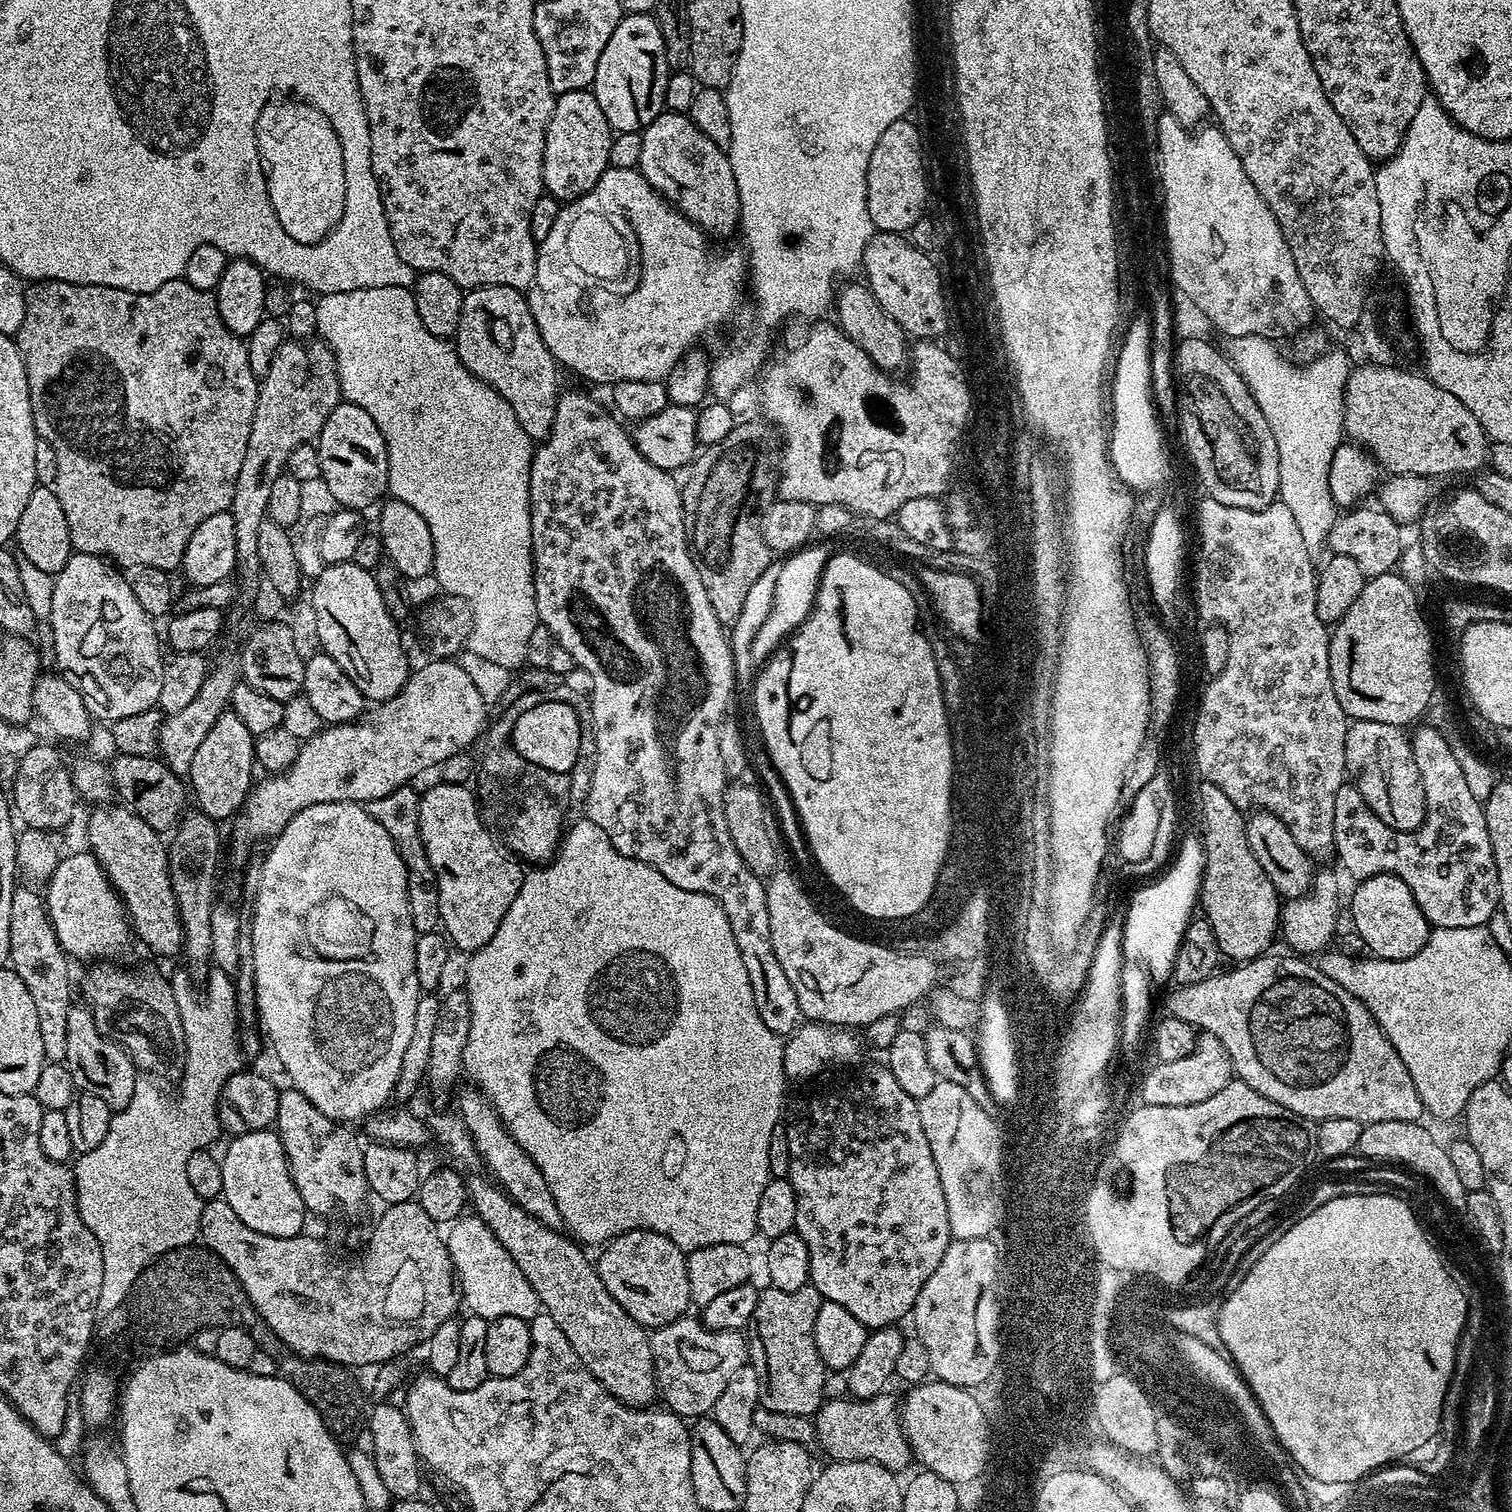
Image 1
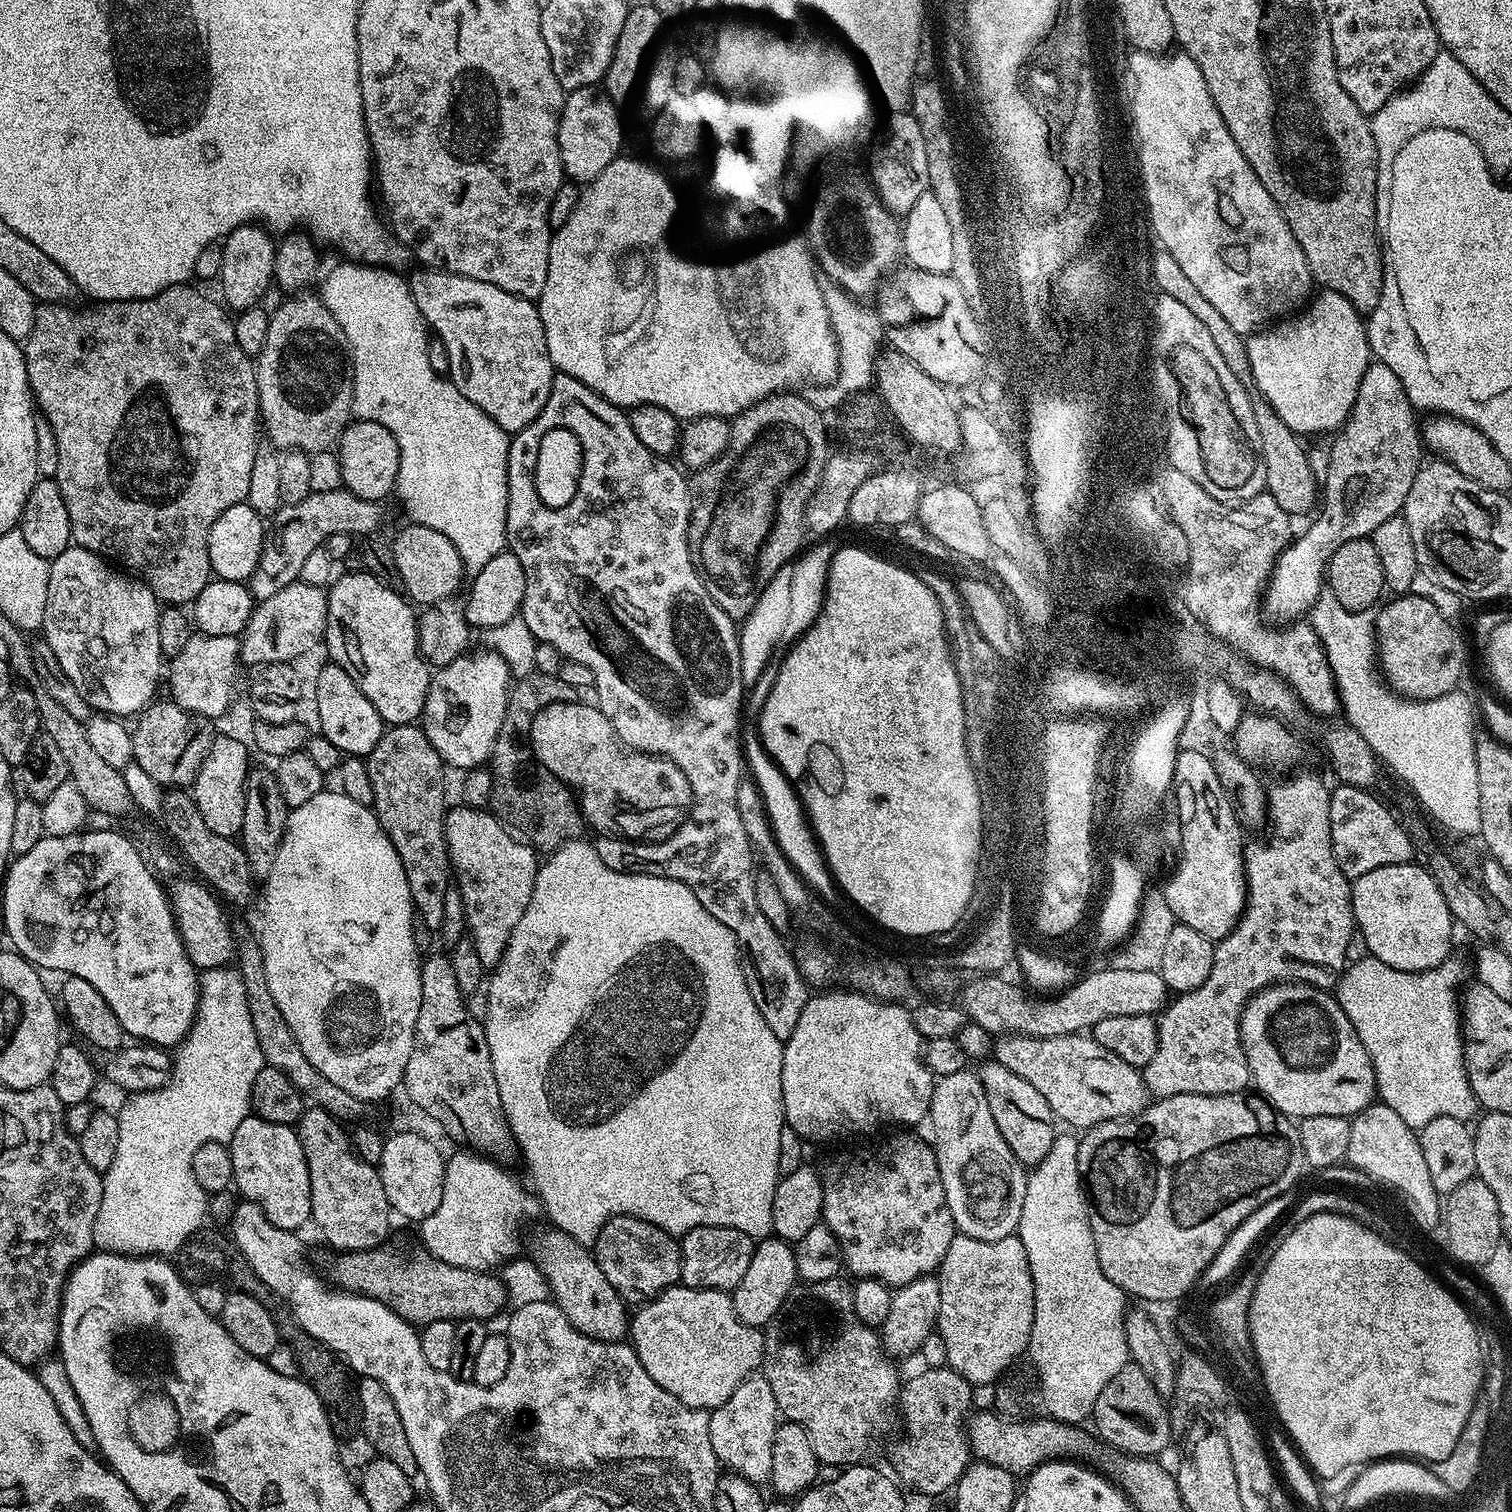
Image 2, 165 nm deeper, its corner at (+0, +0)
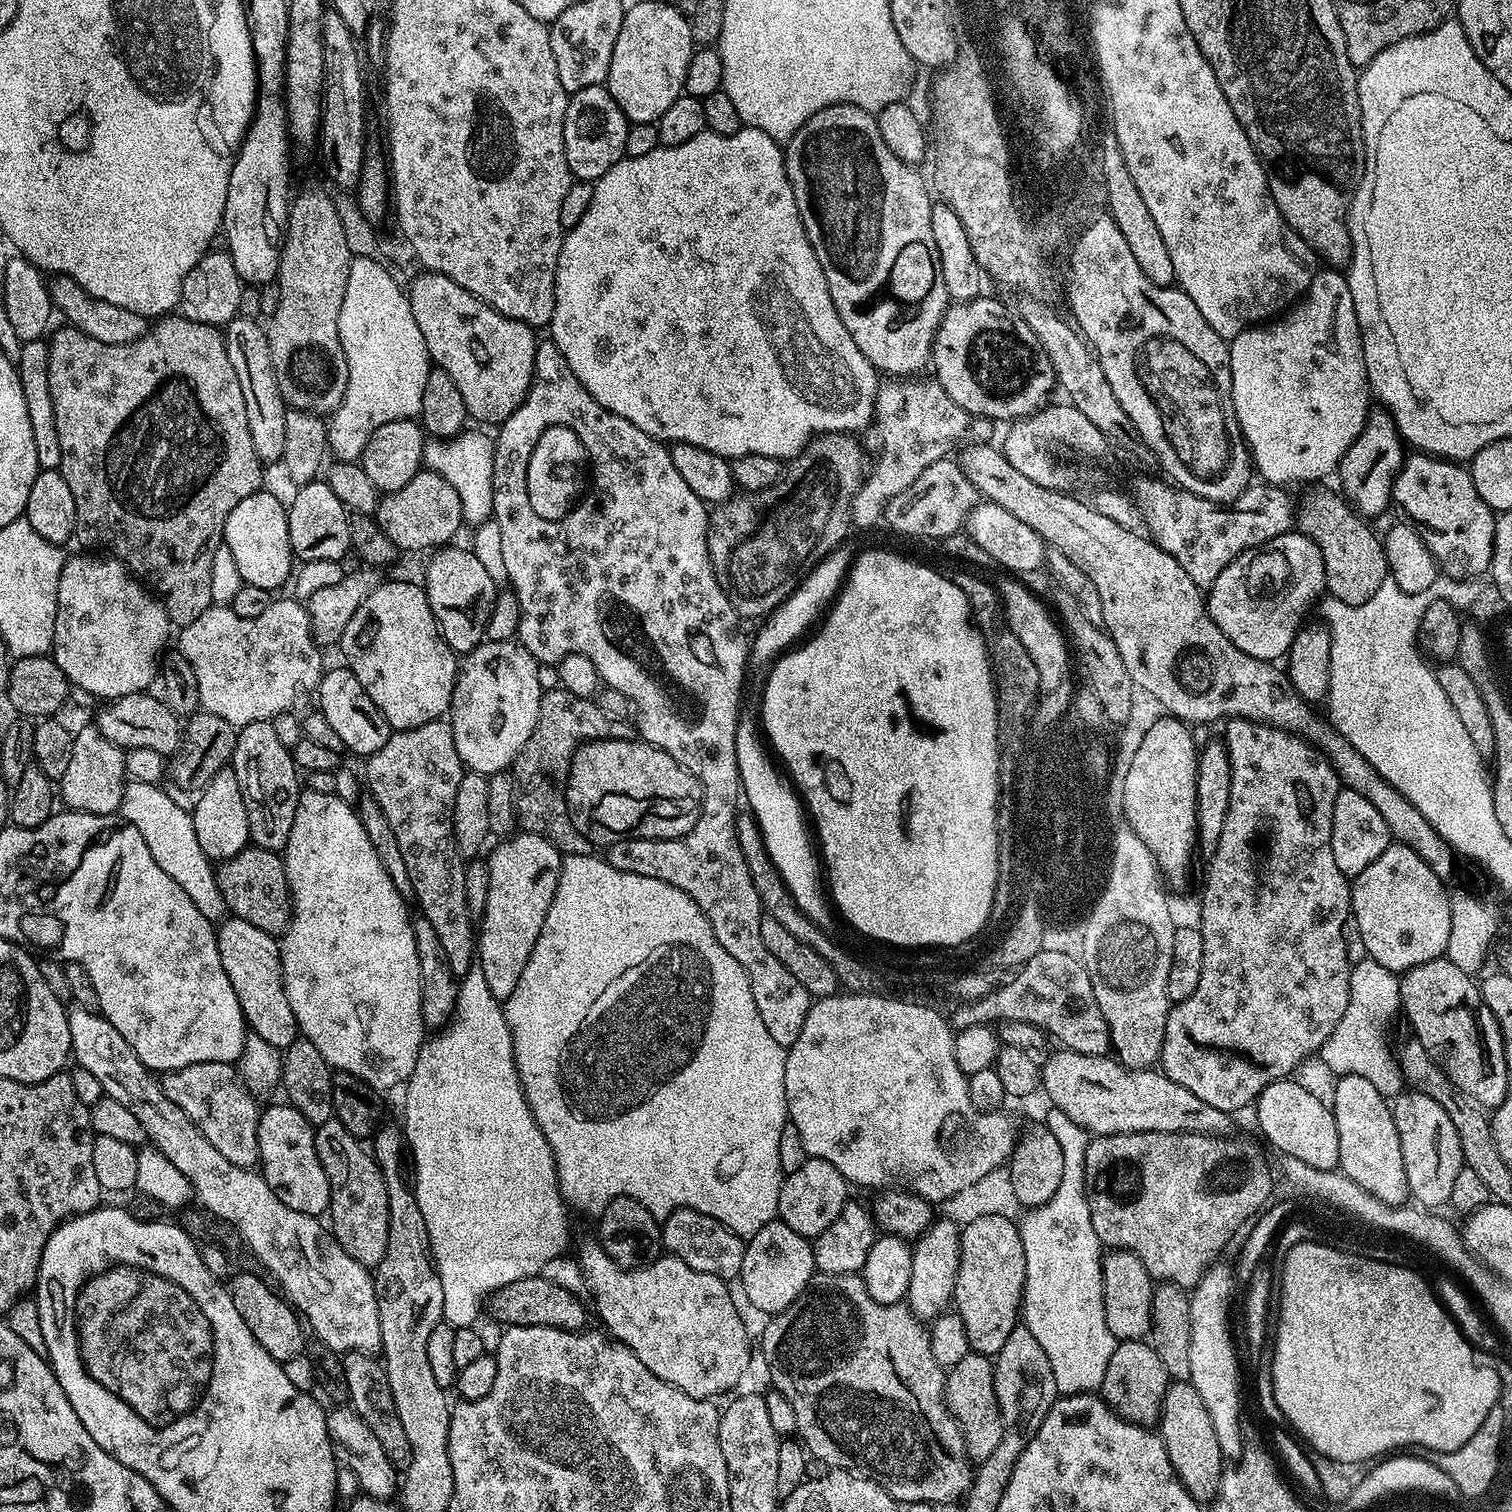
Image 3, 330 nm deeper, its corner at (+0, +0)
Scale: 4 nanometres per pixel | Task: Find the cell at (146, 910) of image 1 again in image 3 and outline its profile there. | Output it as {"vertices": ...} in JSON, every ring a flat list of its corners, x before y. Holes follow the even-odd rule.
{"vertices":[[228,918,216,928,216,941,218,954,222,954,222,970,226,970,226,978,238,994,238,1006,242,1006,251,1035,270,1042,277,1050,289,1048,298,1038,298,1029,284,989,280,940,266,934,266,930,258,930,258,926,250,926,250,922]]}

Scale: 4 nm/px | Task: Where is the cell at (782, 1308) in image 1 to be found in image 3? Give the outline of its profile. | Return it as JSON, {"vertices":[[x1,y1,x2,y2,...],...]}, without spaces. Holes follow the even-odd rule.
{"vertices":[[816,1272,811,1282,786,1306,786,1310,775,1313,772,1321,762,1334,758,1348,764,1356,764,1362,769,1364,771,1387,785,1396,794,1408,797,1419,796,1432,802,1441,807,1455,813,1461,821,1460,828,1464,832,1470,855,1470,860,1474,871,1474,876,1483,891,1494,901,1505,917,1504,926,1502,937,1506,944,1504,955,1504,963,1501,972,1486,974,1477,974,1464,968,1454,968,1447,964,1441,964,1431,960,1429,960,1423,952,1417,948,1403,944,1400,944,1377,945,1369,938,1366,934,1360,934,1354,930,1352,930,1338,928,1328,915,1316,907,1303,879,1304,866,1294,863,1275,860,1274,826,1274]]}

